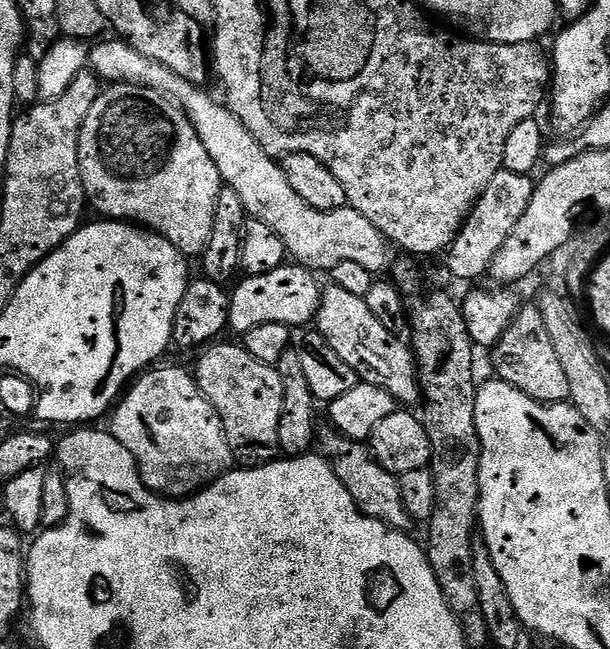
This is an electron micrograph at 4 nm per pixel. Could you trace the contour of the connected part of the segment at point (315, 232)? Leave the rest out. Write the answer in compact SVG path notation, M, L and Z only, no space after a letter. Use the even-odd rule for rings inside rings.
M108 39L93 43L90 48L90 64L101 81L141 84L144 88L153 88L175 100L190 118L194 130L198 130L198 138L202 138L202 146L206 146L210 158L214 158L214 166L218 166L221 181L235 190L238 198L242 198L244 209L251 219L266 222L270 230L280 235L288 248L289 257L295 263L313 270L331 270L338 266L338 262L353 260L362 262L362 266L366 266L366 270L373 274L383 273L380 271L389 267L390 241L377 230L374 222L370 222L370 218L358 214L358 210L350 207L319 212L314 210L314 206L306 206L306 202L294 194L294 186L290 186L283 167L269 156L254 134L246 130L246 126L227 103L220 101L219 104L207 92L207 87L191 84L162 62L151 60L146 54L134 50L127 39Z

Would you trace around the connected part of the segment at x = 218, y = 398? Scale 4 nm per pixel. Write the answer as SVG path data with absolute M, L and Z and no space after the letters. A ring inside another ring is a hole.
M213 342L199 353L200 361L194 367L196 385L202 394L214 405L216 412L224 423L224 433L233 457L248 466L267 464L281 455L278 442L278 422L282 419L282 398L284 397L284 380L280 377L279 367L258 362L254 354L245 350L243 343L220 344Z

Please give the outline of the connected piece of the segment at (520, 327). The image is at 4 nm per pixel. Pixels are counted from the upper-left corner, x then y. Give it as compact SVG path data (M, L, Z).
M521 307L506 334L502 334L496 343L491 356L492 364L496 367L495 375L510 386L522 390L530 398L547 405L562 404L568 400L570 382L566 378L562 361L554 351L554 342L550 342L550 333L546 330L546 322L543 321L539 307Z

